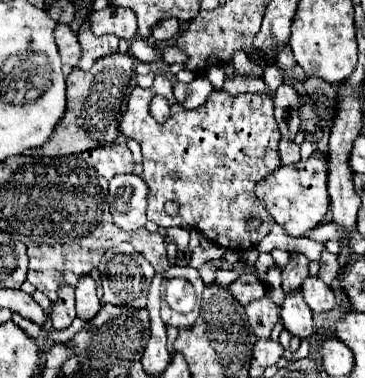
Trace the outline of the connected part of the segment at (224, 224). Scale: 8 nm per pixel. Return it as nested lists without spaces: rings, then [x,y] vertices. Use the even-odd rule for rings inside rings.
[[[156,75],[152,89],[134,87],[128,99],[128,109],[124,113],[124,119],[120,121],[120,131],[128,139],[136,139],[142,147],[142,155],[144,155],[142,179],[150,187],[148,219],[162,227],[168,227],[170,223],[168,223],[168,215],[164,213],[164,203],[178,201],[180,221],[200,231],[202,235],[206,235],[212,243],[224,249],[232,249],[232,251],[244,251],[244,249],[256,247],[258,241],[266,237],[266,233],[274,225],[274,219],[270,217],[270,213],[266,213],[266,207],[258,201],[258,197],[254,197],[254,185],[280,165],[278,141],[282,135],[280,135],[280,129],[272,111],[274,111],[274,103],[268,95],[258,95],[258,93],[228,95],[224,89],[214,89],[202,107],[186,109],[178,105],[178,101],[174,99],[172,83],[164,75]],[[154,95],[162,95],[170,103],[172,113],[170,113],[170,119],[164,123],[158,123],[150,115],[150,101]],[[246,217],[260,217],[262,227],[256,231],[248,229],[244,223]]]

